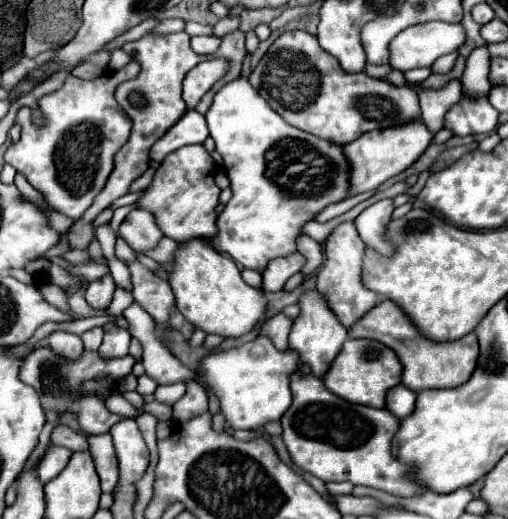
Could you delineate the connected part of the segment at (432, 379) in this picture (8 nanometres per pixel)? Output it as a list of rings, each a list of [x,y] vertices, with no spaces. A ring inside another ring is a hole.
[[[389,299],[379,301],[371,311],[367,311],[359,321],[355,321],[355,325],[351,325],[349,329],[349,337],[373,339],[391,347],[399,355],[399,361],[405,369],[405,373],[401,375],[401,383],[415,393],[423,389],[455,389],[467,383],[477,367],[479,357],[479,343],[475,333],[469,333],[463,339],[449,343],[433,343],[419,335],[407,315]]]

